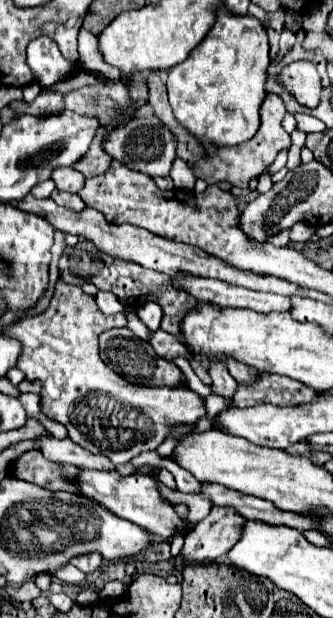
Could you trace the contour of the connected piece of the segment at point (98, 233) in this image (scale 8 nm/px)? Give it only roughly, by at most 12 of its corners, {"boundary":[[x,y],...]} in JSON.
{"boundary":[[33,195],[17,207],[101,251],[173,275],[221,279],[253,291],[309,295],[289,281],[235,269],[199,247],[115,225]]}

